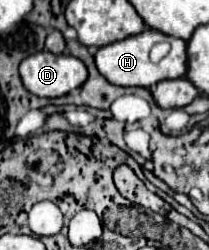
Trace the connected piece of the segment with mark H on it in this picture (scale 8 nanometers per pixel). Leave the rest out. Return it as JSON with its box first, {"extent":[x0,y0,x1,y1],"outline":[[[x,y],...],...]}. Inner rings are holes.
{"extent":[95,29,187,89],"outline":[[[145,29],[139,35],[133,35],[133,37],[127,37],[127,39],[121,39],[121,41],[115,41],[111,45],[101,47],[95,53],[95,63],[97,63],[99,73],[109,83],[113,83],[113,85],[121,85],[121,87],[147,87],[149,89],[149,87],[157,85],[159,81],[179,79],[179,77],[185,75],[185,71],[187,71],[187,43],[183,39],[175,39],[175,37],[163,35],[159,31],[153,31],[153,29]],[[161,41],[167,41],[171,45],[169,55],[163,57],[159,63],[149,63],[151,47],[155,43],[161,43]]]}

